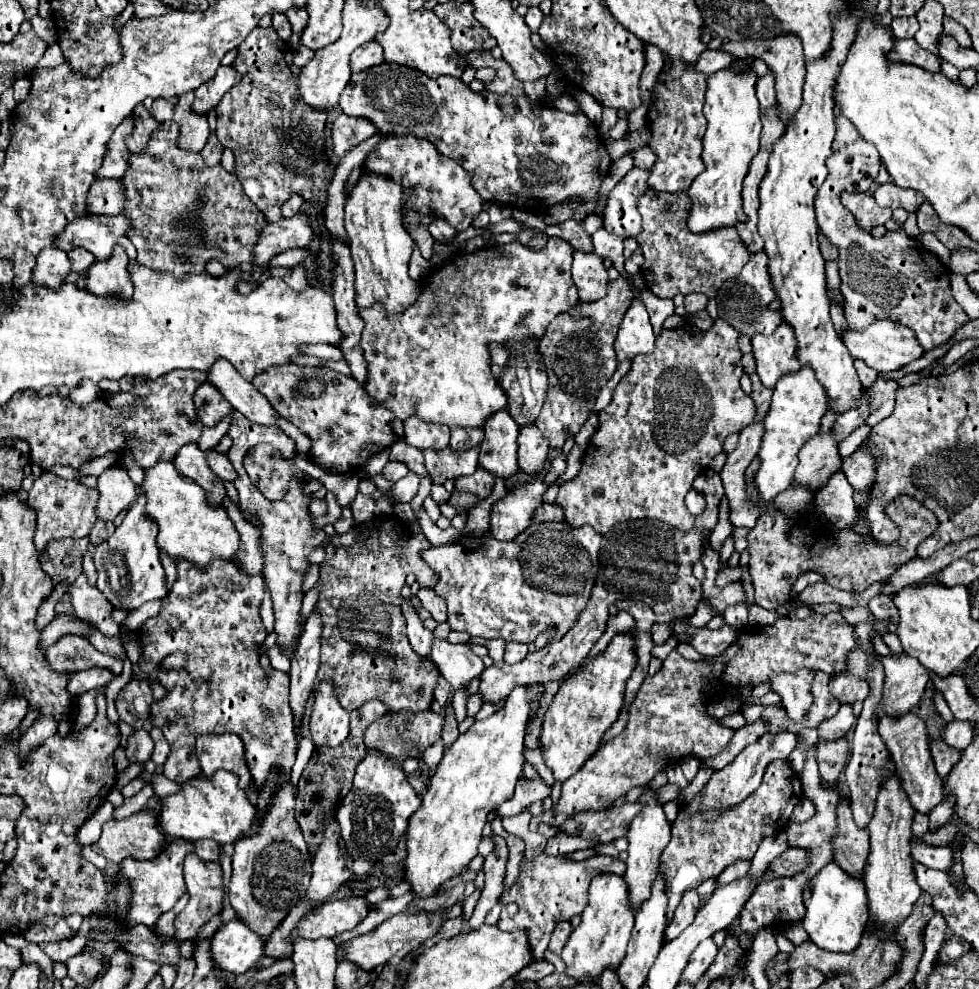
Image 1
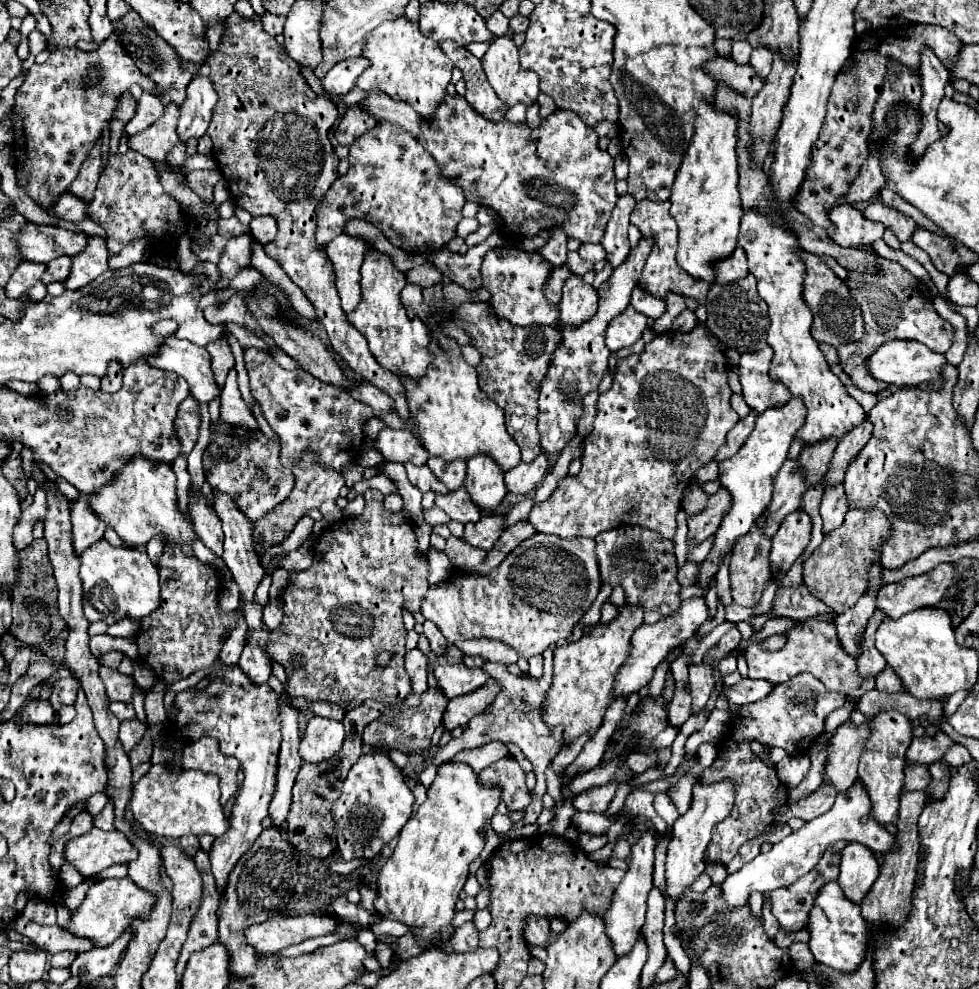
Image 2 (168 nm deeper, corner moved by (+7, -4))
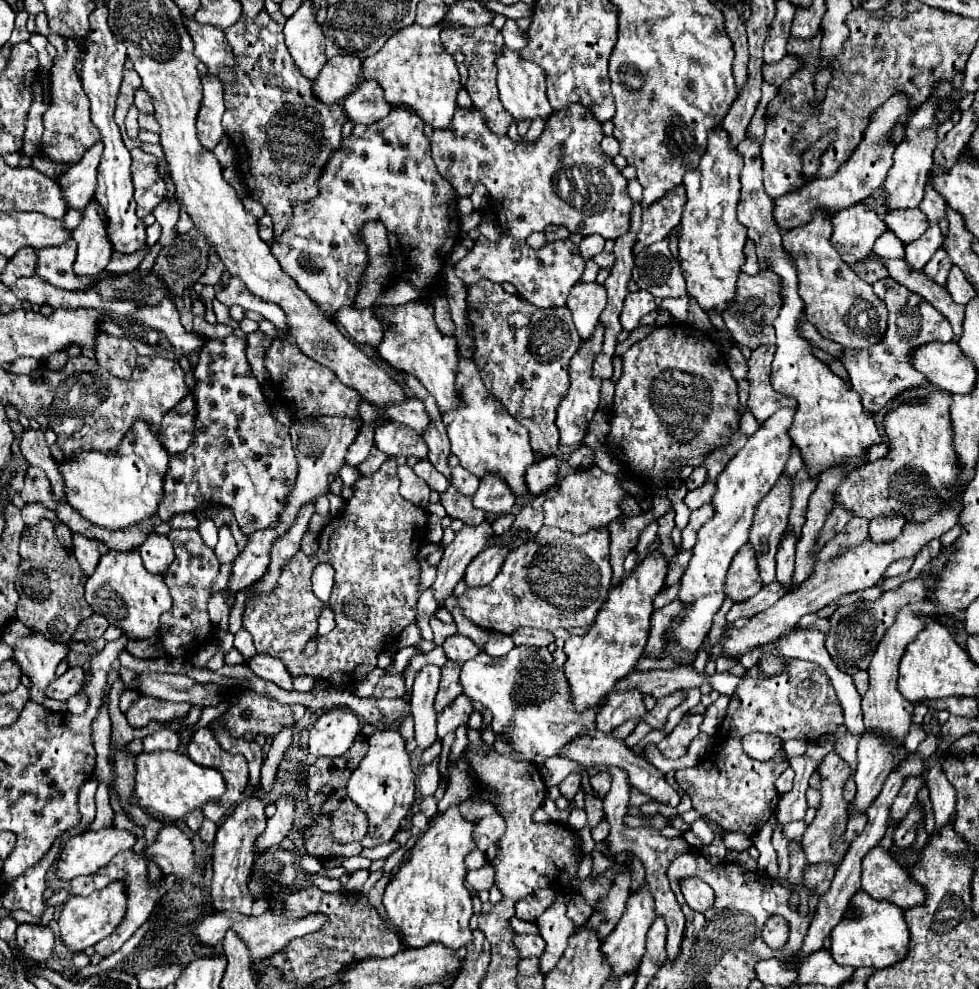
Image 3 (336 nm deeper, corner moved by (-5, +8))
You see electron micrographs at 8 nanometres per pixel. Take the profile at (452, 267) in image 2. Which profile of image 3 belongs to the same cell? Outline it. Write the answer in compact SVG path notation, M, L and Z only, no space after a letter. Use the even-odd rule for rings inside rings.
M476 283L476 287L468 289L468 321L472 325L476 351L474 351L474 363L480 369L480 377L496 399L504 403L506 411L522 423L530 433L530 445L532 451L554 455L558 449L558 427L556 427L556 411L564 395L568 393L568 365L572 355L580 349L578 331L572 323L572 315L568 307L552 307L552 309L538 309L530 303L524 303L518 295L508 295L502 285L498 283Z

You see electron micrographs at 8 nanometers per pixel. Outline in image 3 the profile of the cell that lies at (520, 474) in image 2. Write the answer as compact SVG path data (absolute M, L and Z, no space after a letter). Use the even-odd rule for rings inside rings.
M550 455L544 461L528 467L526 485L528 485L530 495L534 495L534 497L544 495L550 489L554 489L558 485L558 461L556 461L556 457Z

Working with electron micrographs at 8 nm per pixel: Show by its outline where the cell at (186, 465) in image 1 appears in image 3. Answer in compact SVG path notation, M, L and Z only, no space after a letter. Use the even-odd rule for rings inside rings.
M226 525L220 527L220 539L218 539L218 545L214 551L216 551L216 557L220 563L234 563L234 559L238 557L236 541L234 541L234 537Z

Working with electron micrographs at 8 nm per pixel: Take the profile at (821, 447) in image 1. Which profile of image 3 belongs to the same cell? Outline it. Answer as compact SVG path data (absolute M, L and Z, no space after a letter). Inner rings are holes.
M780 477L772 491L756 505L758 511L754 515L754 523L750 529L750 547L758 559L758 571L764 583L772 583L776 569L776 549L782 539L782 533L788 525L788 491L792 489L792 481L788 477Z

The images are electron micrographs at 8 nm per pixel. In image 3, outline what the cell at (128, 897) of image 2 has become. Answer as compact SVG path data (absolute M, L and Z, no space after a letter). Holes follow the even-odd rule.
M110 883L108 887L94 891L88 897L70 897L64 903L64 909L58 917L60 939L72 953L82 953L86 947L92 947L100 939L108 937L122 921L124 911L126 911L126 897L124 897L122 885L118 883Z

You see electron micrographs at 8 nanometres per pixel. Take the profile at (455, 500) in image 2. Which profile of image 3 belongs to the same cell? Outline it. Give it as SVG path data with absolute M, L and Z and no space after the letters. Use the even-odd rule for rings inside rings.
M448 487L440 495L440 503L444 505L450 519L460 519L464 525L470 525L470 527L480 525L486 517L484 511L476 511L472 507L472 499L464 499L454 487Z

